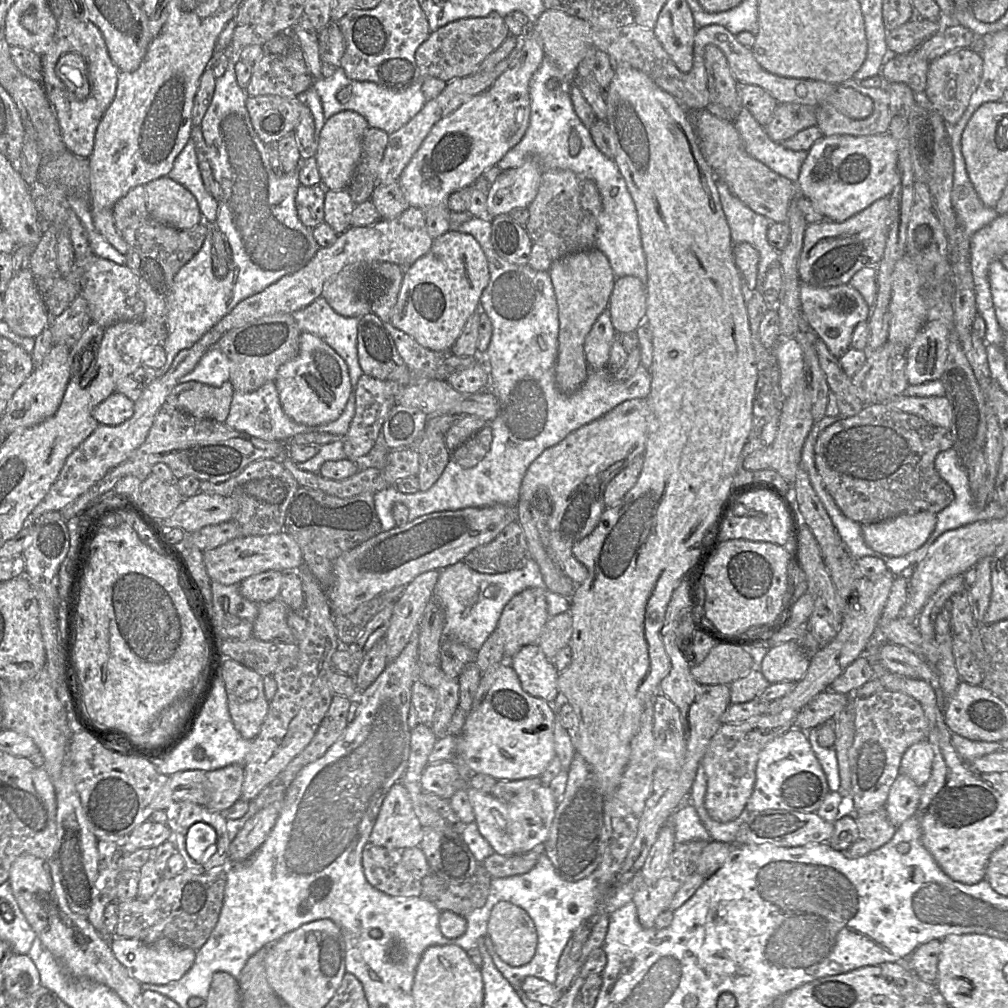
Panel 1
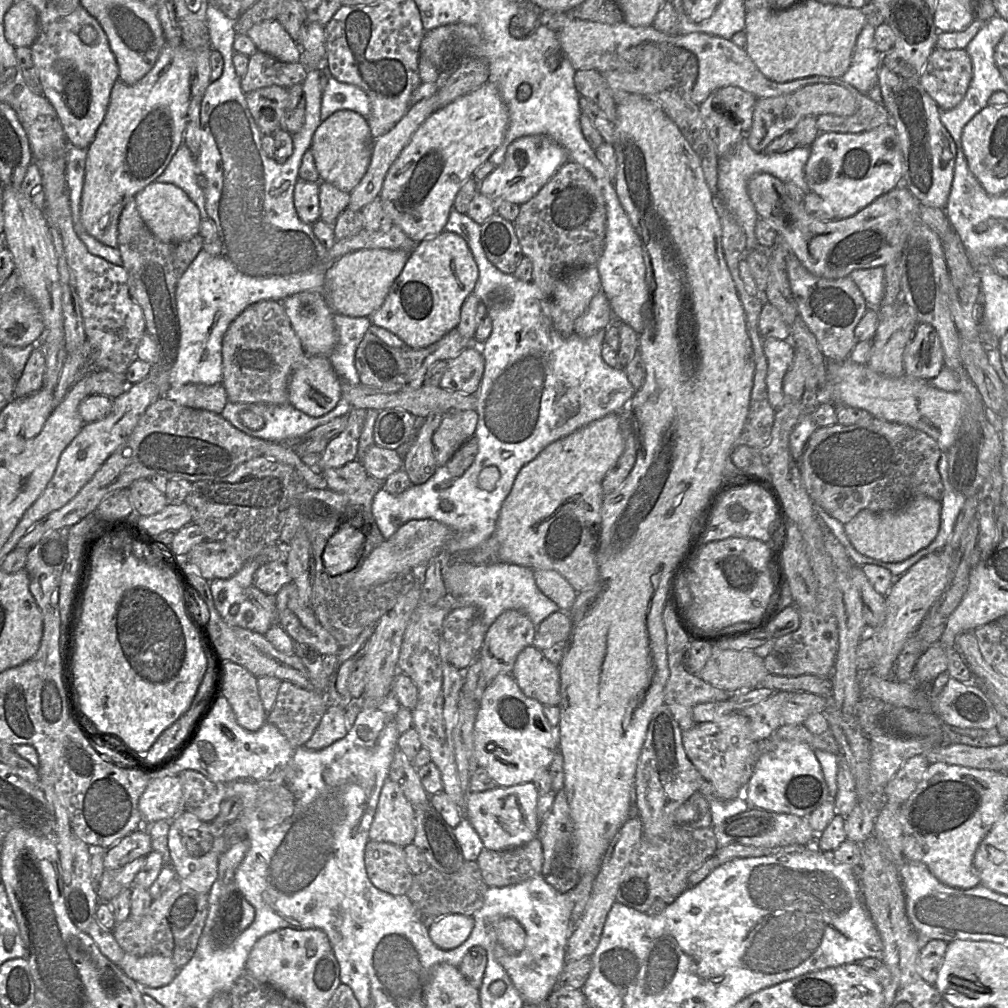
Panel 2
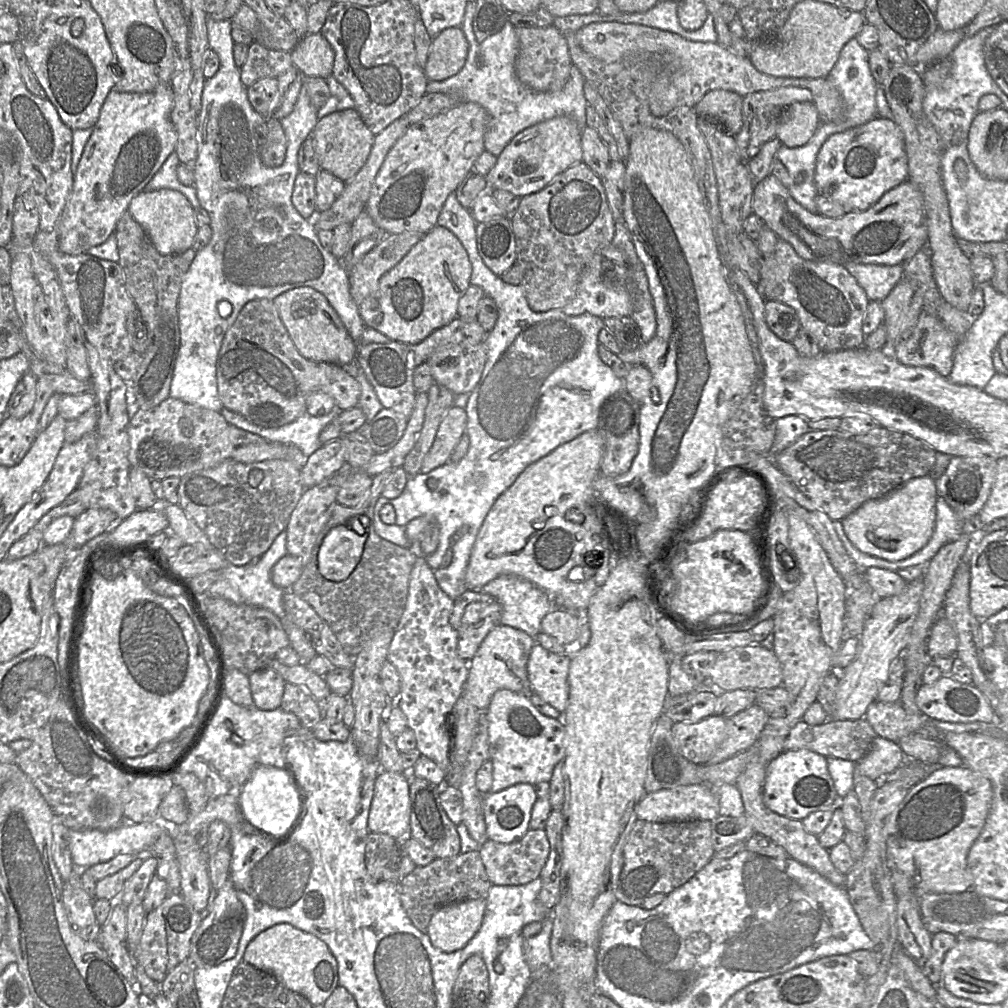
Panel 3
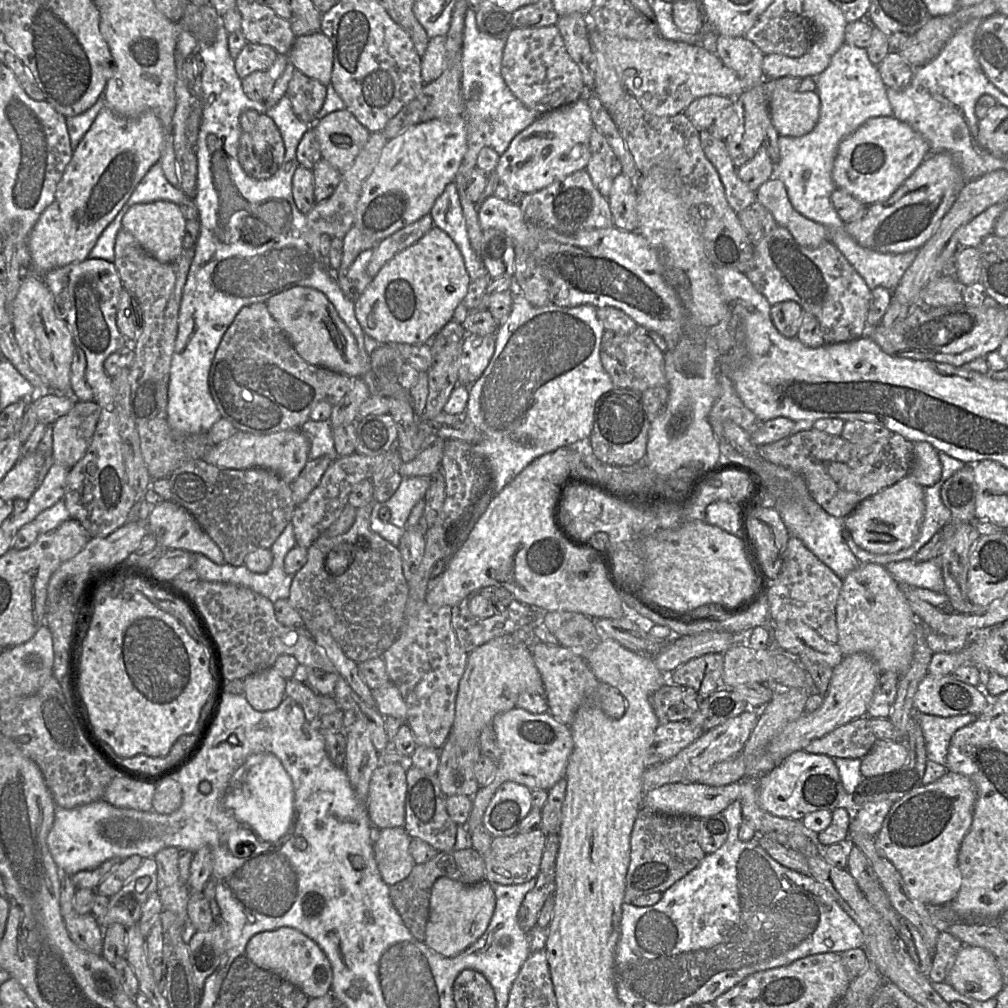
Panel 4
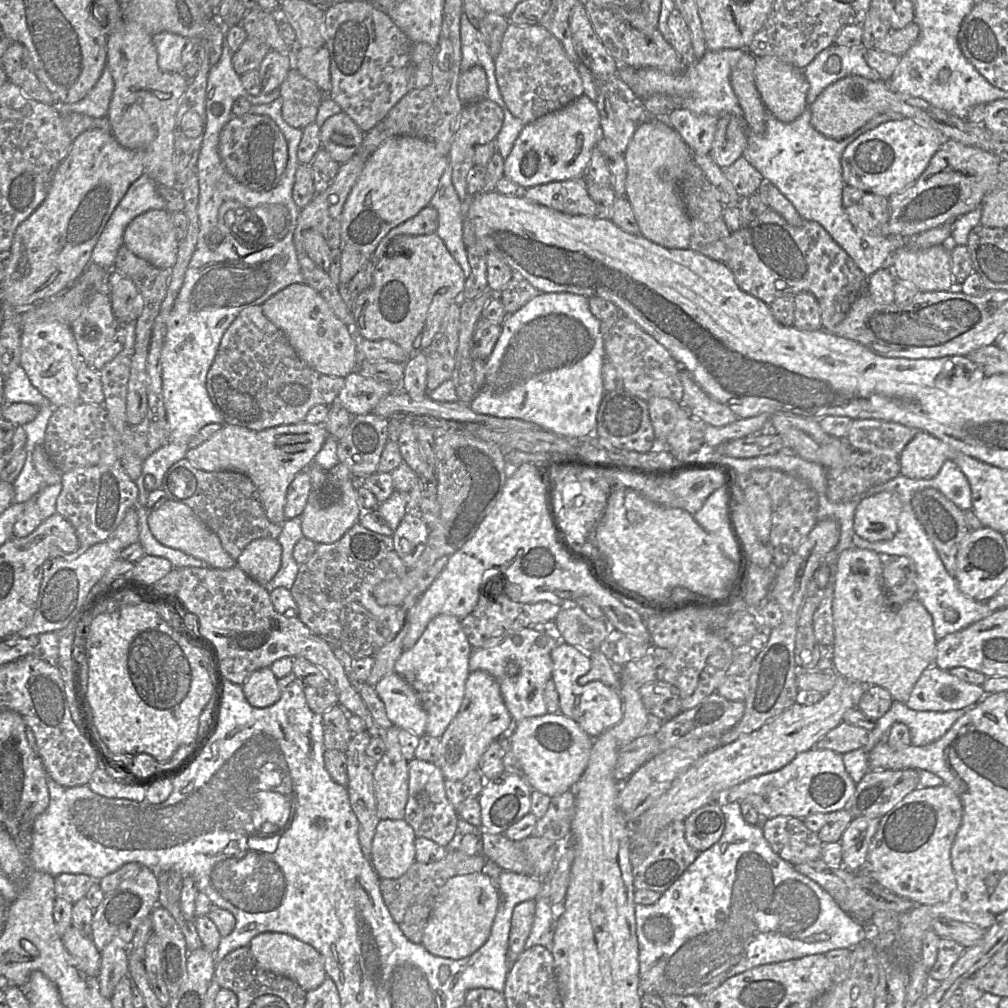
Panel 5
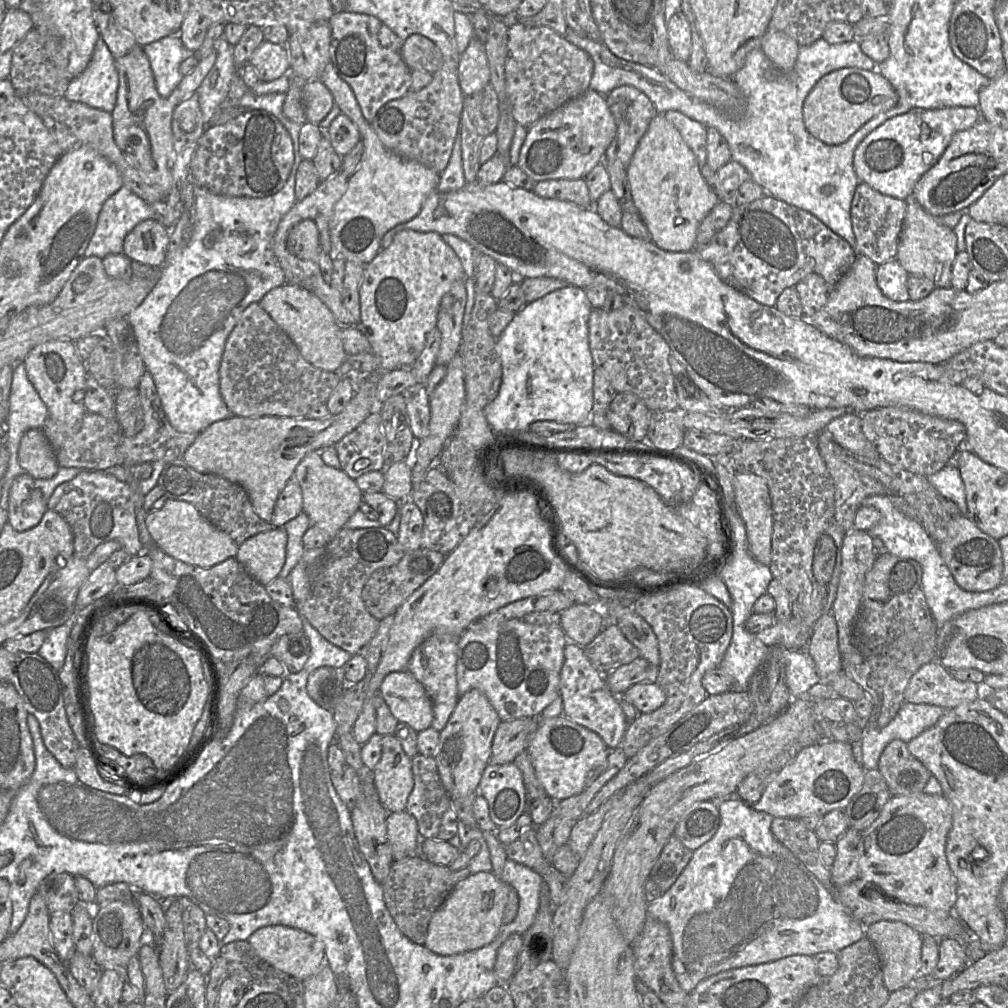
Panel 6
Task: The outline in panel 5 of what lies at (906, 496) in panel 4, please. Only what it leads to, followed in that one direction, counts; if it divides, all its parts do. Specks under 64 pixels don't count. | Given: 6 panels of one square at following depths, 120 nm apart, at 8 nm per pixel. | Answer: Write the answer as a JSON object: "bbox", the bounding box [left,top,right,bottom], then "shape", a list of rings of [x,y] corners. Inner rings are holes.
{"bbox":[854,491,901,541],"shape":[[[888,491],[865,497],[855,511],[854,532],[869,541],[892,539],[897,532],[901,508],[900,498]]]}

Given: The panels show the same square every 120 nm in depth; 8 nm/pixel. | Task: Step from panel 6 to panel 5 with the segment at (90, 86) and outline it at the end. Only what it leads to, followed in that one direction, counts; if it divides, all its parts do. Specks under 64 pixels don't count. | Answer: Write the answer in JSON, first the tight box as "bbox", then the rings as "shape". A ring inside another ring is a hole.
{"bbox":[58,67,114,118],"shape":[[[107,67],[87,95],[76,103],[58,103],[60,115],[80,113],[94,118],[106,117],[114,90],[114,81]]]}

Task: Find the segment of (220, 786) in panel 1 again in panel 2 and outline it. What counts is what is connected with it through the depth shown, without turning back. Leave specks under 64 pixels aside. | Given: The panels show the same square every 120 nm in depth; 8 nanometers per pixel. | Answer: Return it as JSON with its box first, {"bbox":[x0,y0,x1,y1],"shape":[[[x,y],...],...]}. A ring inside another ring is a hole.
{"bbox":[178,770,223,822],"shape":[[[185,770],[178,777],[183,790],[183,811],[195,815],[204,822],[216,819],[223,801],[216,785],[193,770]]]}

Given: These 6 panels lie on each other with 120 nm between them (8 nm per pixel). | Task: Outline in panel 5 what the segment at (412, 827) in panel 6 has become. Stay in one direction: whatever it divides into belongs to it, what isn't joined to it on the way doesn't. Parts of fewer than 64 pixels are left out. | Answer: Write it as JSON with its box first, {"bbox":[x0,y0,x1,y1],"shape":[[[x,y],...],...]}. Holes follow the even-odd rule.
{"bbox":[371,819,415,879],"shape":[[[405,819],[380,820],[371,848],[371,864],[380,879],[397,879],[415,862],[413,828]]]}

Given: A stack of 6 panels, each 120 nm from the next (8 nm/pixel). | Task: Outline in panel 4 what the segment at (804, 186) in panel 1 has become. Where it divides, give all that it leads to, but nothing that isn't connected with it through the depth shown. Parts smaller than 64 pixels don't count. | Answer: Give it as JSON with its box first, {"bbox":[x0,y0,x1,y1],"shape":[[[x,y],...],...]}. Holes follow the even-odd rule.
{"bbox":[832,117,928,206],"shape":[[[895,117],[871,118],[840,142],[832,179],[836,189],[848,192],[869,206],[889,199],[928,155],[928,143],[908,124]]]}

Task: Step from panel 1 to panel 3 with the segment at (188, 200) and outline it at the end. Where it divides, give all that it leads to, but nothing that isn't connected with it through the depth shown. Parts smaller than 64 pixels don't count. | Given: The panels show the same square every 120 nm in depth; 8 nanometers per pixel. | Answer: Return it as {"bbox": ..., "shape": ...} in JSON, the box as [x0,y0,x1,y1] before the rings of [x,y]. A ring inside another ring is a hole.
{"bbox":[127,188,199,255],"shape":[[[168,188],[142,191],[130,201],[127,211],[140,224],[161,255],[180,254],[192,247],[199,227],[193,207],[181,192]]]}

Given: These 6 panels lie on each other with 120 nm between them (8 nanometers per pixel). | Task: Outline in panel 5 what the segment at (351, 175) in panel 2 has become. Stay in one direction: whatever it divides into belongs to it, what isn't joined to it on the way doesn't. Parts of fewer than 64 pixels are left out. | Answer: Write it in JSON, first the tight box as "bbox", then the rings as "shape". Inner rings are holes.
{"bbox":[320,111,365,164],"shape":[[[344,111],[325,120],[320,127],[320,139],[331,157],[342,164],[359,150],[365,133]]]}

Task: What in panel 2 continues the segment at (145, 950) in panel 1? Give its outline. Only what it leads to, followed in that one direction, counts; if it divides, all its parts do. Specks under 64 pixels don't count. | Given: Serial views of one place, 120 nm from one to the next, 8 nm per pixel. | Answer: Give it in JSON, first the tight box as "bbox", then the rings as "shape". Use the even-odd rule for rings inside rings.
{"bbox":[117,953,179,988],"shape":[[[125,953],[117,965],[137,984],[152,988],[169,984],[179,971],[171,958],[162,955],[134,956]]]}

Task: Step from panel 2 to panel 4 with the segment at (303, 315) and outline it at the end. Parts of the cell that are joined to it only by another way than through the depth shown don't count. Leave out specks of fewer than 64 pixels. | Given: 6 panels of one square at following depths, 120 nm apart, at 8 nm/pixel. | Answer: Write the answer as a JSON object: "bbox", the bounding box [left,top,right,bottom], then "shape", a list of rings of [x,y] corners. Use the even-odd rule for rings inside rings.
{"bbox":[265,287,365,378],"shape":[[[292,287],[270,297],[265,304],[296,352],[307,363],[351,378],[364,375],[365,366],[355,337],[322,292],[310,287]]]}

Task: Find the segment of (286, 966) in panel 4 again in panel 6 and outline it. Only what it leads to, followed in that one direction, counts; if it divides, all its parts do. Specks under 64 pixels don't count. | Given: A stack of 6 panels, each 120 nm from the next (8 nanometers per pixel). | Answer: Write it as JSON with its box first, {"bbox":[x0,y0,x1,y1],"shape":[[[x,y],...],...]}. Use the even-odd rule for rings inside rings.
{"bbox":[247,925,326,981],"shape":[[[282,925],[265,926],[253,932],[247,940],[264,961],[302,981],[326,964],[323,943],[312,934],[296,928]]]}

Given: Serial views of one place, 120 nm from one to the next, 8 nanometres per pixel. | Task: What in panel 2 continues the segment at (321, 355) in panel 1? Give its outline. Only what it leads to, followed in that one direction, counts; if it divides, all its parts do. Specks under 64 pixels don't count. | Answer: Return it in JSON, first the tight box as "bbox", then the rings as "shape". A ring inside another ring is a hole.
{"bbox":[288,356,342,417],"shape":[[[309,356],[292,374],[288,402],[311,417],[331,412],[342,398],[340,378],[326,356]]]}

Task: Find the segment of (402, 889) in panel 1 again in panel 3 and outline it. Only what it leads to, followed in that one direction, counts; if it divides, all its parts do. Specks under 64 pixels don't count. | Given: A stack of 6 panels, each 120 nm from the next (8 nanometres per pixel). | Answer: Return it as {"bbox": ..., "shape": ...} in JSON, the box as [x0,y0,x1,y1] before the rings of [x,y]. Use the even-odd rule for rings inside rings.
{"bbox":[365,832,401,883],"shape":[[[369,832],[365,848],[365,865],[375,881],[399,883],[401,841],[382,834]]]}

